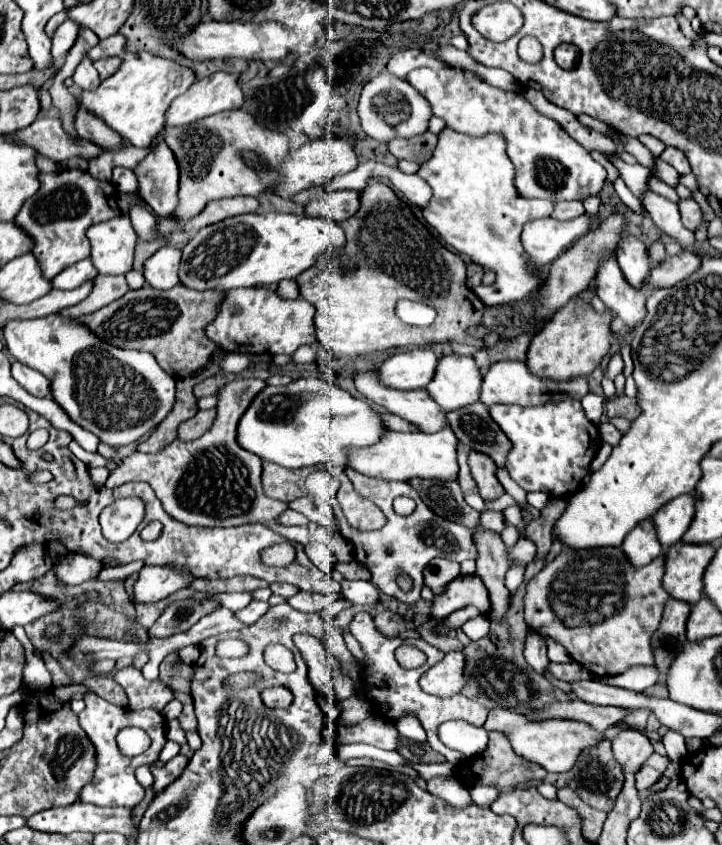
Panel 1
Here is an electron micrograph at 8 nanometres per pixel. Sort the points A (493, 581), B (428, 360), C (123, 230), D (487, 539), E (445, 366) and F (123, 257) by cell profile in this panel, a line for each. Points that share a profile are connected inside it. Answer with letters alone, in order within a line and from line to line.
A D
B
C F
E

